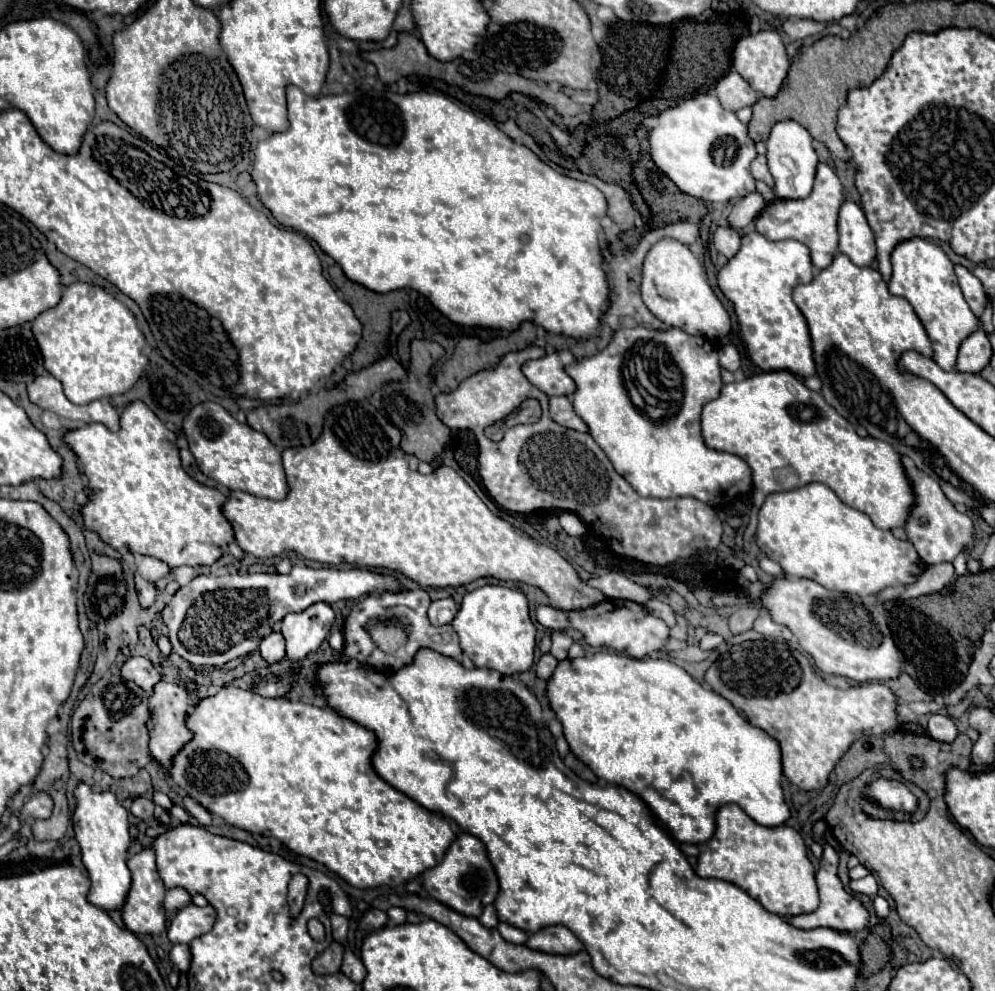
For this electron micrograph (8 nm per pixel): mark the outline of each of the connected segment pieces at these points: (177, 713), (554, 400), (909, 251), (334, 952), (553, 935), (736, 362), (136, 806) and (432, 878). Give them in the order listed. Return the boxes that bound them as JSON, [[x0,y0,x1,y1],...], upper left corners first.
[[149,681,193,771],[549,397,589,433],[889,239,979,371],[313,941,344,975],[525,925,583,955],[719,345,741,371],[131,797,153,819],[421,833,499,917]]

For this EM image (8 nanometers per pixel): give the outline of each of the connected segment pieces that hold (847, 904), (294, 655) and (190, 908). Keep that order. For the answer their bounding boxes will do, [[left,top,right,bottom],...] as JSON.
[[789,845,869,933],[281,603,335,661],[167,903,217,943]]

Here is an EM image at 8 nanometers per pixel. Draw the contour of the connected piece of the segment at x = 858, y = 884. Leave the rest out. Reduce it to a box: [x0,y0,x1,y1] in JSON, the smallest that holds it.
[851,873,877,897]

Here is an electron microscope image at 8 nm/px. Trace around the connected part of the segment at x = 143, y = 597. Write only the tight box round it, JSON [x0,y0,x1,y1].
[135,573,157,609]

